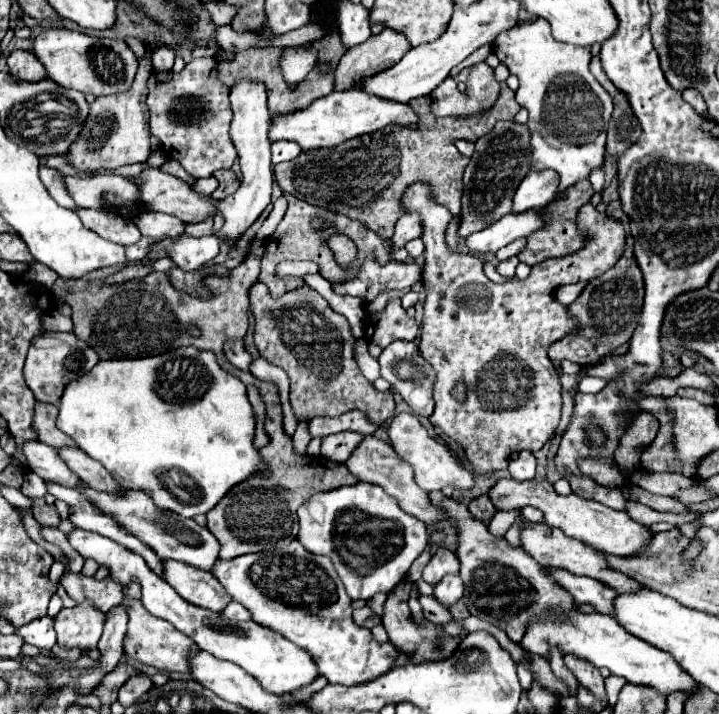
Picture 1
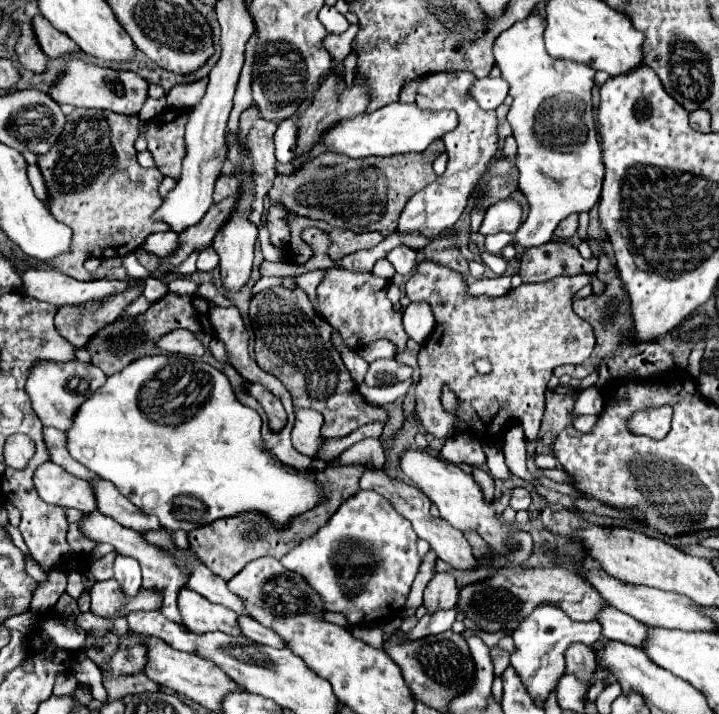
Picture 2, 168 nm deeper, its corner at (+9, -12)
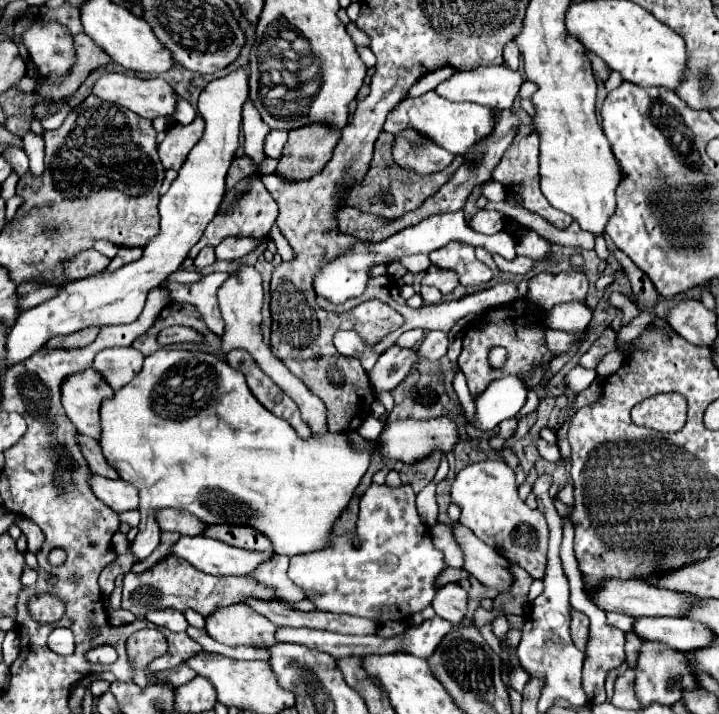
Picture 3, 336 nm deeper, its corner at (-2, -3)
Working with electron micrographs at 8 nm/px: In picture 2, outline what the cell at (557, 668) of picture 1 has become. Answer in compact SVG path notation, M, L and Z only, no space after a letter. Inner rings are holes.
M503 566L503 568L497 568L491 578L463 586L459 592L457 610L463 612L465 618L473 620L481 632L501 632L507 628L507 634L511 634L517 630L517 624L521 624L521 620L525 620L525 616L529 616L541 604L553 604L553 606L561 608L571 620L589 622L595 618L597 608L601 608L601 604L605 604L605 600L581 576L567 572L563 568L555 568L555 566L553 568L527 568L527 566L509 566L507 568L507 566Z

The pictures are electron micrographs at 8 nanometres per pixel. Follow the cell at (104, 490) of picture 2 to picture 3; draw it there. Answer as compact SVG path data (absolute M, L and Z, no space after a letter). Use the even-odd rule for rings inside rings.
M162 509L158 511L156 519L162 531L176 531L180 535L202 535L204 527L208 527L194 515L188 515L188 511L176 511L176 509Z

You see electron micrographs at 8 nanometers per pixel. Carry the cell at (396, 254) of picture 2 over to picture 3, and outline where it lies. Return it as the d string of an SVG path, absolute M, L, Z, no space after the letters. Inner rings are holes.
M456 211L456 213L440 213L440 215L430 215L430 217L424 217L420 223L384 239L384 241L356 241L348 253L336 257L334 261L328 261L324 263L316 275L314 275L314 291L316 295L322 295L324 299L328 299L330 303L334 305L342 305L344 301L352 299L352 297L360 297L366 287L368 287L368 281L370 281L370 271L372 267L376 265L388 265L400 257L406 257L406 255L416 255L416 253L432 253L440 247L444 247L448 241L462 241L462 243L468 243L468 245L474 245L474 247L482 247L486 249L490 255L498 253L500 257L512 261L516 257L516 251L514 251L514 239L512 235L500 231L496 235L480 235L476 231L472 231L464 219L464 211Z

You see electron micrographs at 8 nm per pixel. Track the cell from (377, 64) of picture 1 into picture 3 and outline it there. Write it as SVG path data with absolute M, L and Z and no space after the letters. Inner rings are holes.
M322 123L290 131L288 143L284 145L282 157L276 167L276 175L286 181L312 179L312 175L320 173L330 161L338 141L340 131L330 129Z

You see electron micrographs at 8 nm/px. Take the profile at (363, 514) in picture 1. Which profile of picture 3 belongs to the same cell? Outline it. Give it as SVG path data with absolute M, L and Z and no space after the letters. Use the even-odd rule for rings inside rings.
M372 483L360 499L360 517L356 527L356 535L360 539L358 545L352 543L350 535L342 535L342 537L334 535L334 545L322 551L292 557L288 567L288 577L292 579L292 583L304 589L306 597L312 599L318 611L376 619L380 625L386 621L408 621L414 613L420 613L428 605L432 605L432 599L440 589L436 585L436 579L448 567L444 563L444 555L440 555L440 551L432 545L430 529L418 517L414 501L416 501L416 493L412 491L410 485L390 489L386 485Z

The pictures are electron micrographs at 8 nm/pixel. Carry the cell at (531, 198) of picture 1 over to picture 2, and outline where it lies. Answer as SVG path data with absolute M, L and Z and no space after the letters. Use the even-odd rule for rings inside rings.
M515 198L499 200L495 206L491 206L483 218L483 224L479 228L481 234L497 234L497 232L515 232L521 224L523 208Z

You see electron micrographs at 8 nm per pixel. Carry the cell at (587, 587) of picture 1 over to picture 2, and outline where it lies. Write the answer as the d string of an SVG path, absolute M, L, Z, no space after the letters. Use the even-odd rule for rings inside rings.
M609 604L597 612L597 622L601 624L601 634L609 640L619 640L633 646L641 646L645 640L645 626Z

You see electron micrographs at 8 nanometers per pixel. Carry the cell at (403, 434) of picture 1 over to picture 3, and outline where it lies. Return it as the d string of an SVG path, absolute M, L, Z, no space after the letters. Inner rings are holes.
M482 461L464 467L454 483L452 483L452 503L458 503L462 509L460 523L474 531L478 539L482 539L486 545L496 549L500 555L504 555L508 561L520 565L526 569L534 579L544 579L544 567L546 567L546 553L548 553L548 523L542 511L530 509L520 497L518 497L518 485L514 479L514 471L504 461Z

